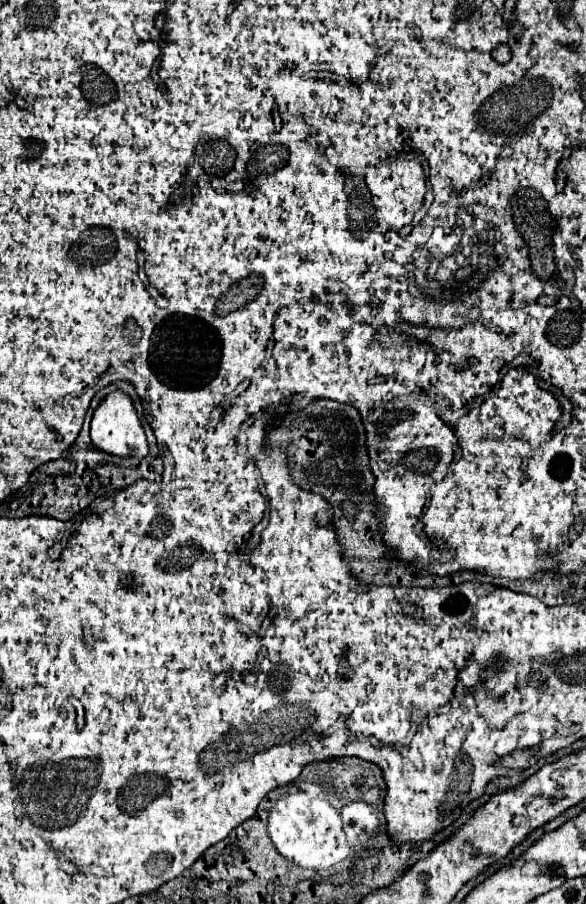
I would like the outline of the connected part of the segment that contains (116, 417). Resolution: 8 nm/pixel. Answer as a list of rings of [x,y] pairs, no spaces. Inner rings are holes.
[[[113,390],[111,394],[107,394],[101,400],[101,404],[93,412],[93,420],[91,420],[91,442],[99,450],[115,454],[115,456],[137,456],[137,458],[147,456],[147,452],[149,452],[147,438],[145,438],[143,426],[139,422],[137,410],[135,410],[129,394],[125,394],[123,390]]]

